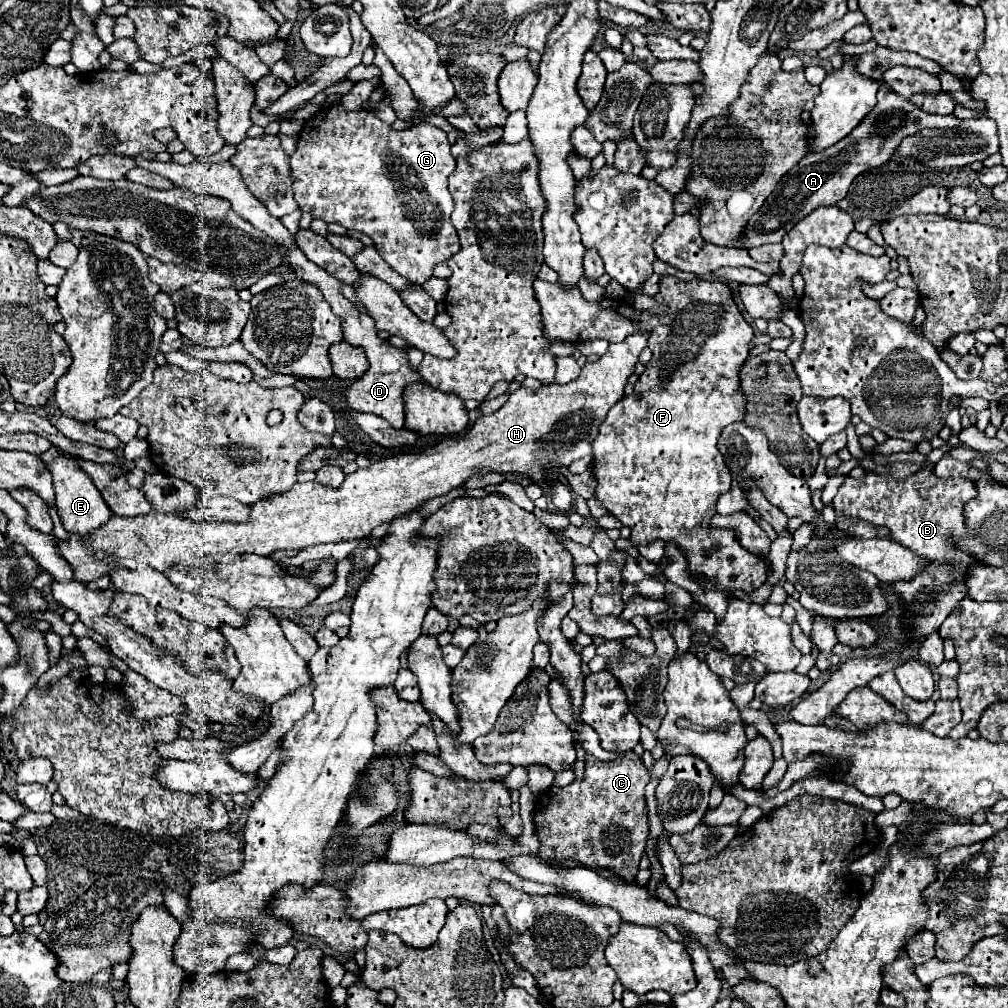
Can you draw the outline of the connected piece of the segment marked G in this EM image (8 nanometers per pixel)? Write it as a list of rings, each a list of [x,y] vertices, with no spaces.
[[[342,104],[340,106],[330,106],[330,110],[322,108],[302,126],[300,138],[298,138],[298,148],[290,156],[290,166],[292,166],[292,180],[294,180],[294,198],[296,198],[302,212],[310,212],[312,218],[324,220],[326,224],[340,224],[346,230],[368,234],[374,240],[376,250],[380,252],[380,256],[390,264],[390,268],[394,268],[398,274],[402,274],[410,282],[426,282],[428,278],[432,278],[434,264],[436,262],[446,262],[446,252],[448,252],[448,258],[450,258],[450,256],[454,256],[456,246],[460,248],[458,234],[456,234],[456,230],[454,230],[454,226],[450,222],[450,214],[454,210],[454,200],[452,200],[452,196],[448,192],[448,186],[446,186],[448,176],[454,172],[454,156],[450,154],[450,142],[446,138],[446,132],[436,128],[434,124],[422,122],[422,124],[410,126],[406,130],[396,130],[394,126],[390,126],[390,124],[382,122],[380,118],[376,118],[366,108],[350,110],[350,112],[344,110]]]

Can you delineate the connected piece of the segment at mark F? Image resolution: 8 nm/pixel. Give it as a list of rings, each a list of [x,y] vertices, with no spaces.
[[[664,276],[660,278],[660,292],[654,296],[658,304],[668,306],[668,314],[660,318],[634,310],[634,306],[624,300],[604,298],[600,302],[586,302],[578,288],[562,290],[562,286],[542,280],[534,282],[534,292],[542,308],[544,336],[550,342],[586,342],[596,338],[622,342],[628,334],[650,332],[648,348],[654,356],[648,362],[646,372],[634,384],[634,394],[612,406],[592,446],[594,476],[598,480],[596,498],[610,514],[632,530],[630,542],[634,546],[658,538],[676,542],[688,560],[688,568],[706,574],[718,588],[740,588],[744,592],[760,588],[768,576],[766,560],[742,548],[732,530],[710,528],[710,518],[716,514],[716,500],[730,490],[732,482],[730,470],[718,452],[718,436],[728,424],[744,418],[746,402],[740,390],[738,372],[748,358],[750,340],[754,336],[752,326],[742,318],[732,300],[730,288],[722,282],[708,282],[702,278],[684,282],[676,276]]]

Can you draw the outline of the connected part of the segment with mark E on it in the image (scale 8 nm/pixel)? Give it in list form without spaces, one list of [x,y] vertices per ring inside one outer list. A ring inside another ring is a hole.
[[[58,448],[58,456],[46,464],[48,466],[48,472],[52,474],[52,480],[54,480],[54,492],[56,492],[56,506],[58,506],[58,514],[62,518],[62,524],[64,528],[70,532],[70,534],[76,534],[76,536],[82,536],[82,538],[88,538],[90,530],[96,530],[98,526],[106,524],[108,518],[112,516],[110,508],[106,506],[106,502],[102,500],[102,494],[98,494],[98,488],[94,488],[90,476],[86,476],[86,472],[78,466],[76,458],[66,454],[64,450]]]

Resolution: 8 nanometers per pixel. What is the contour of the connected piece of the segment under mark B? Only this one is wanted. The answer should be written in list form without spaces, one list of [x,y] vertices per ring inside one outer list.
[[[926,466],[906,482],[896,482],[872,472],[866,472],[864,480],[848,476],[834,498],[836,514],[862,518],[876,526],[886,526],[890,530],[890,540],[914,550],[920,556],[932,558],[932,564],[920,572],[918,578],[912,582],[894,584],[894,590],[900,594],[900,598],[904,598],[902,602],[908,612],[908,616],[902,620],[912,626],[916,636],[928,636],[936,632],[946,616],[958,606],[958,602],[966,598],[966,568],[978,562],[966,552],[954,550],[948,538],[960,538],[966,534],[962,510],[974,496],[974,482],[966,478],[938,478],[932,472],[932,466]]]

